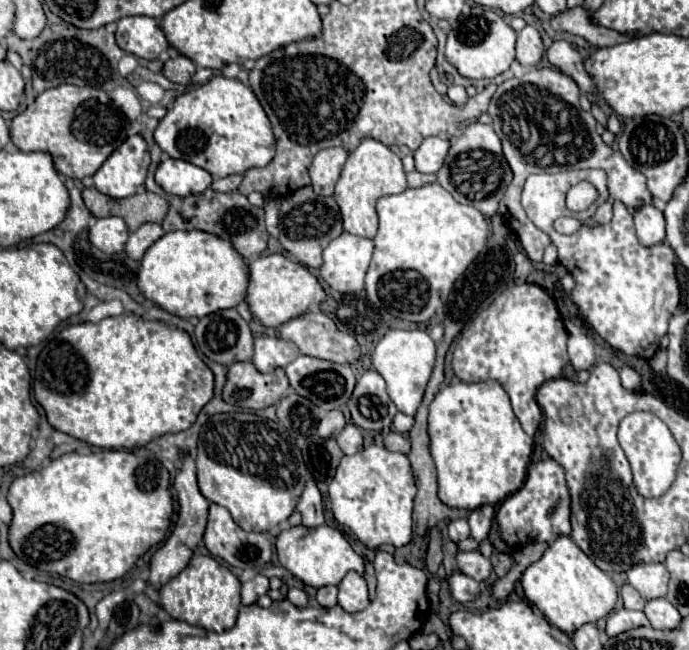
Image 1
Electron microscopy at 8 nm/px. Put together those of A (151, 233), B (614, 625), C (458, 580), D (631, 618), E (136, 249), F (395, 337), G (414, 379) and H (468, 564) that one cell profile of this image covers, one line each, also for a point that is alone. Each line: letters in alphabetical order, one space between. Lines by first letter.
A E
B D
C
F G
H

